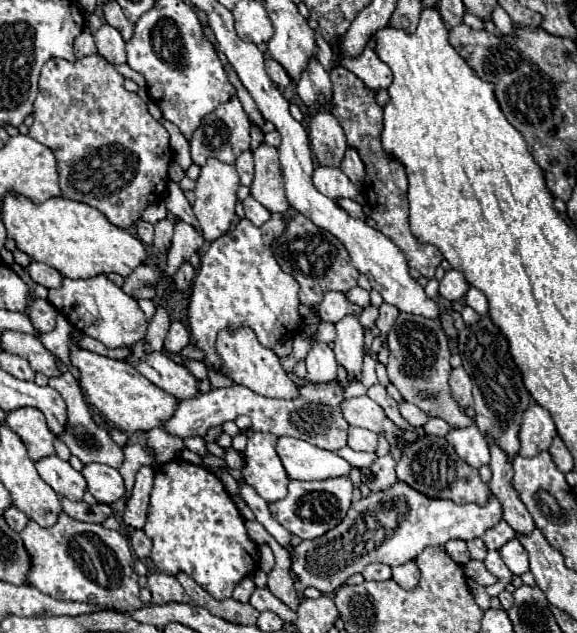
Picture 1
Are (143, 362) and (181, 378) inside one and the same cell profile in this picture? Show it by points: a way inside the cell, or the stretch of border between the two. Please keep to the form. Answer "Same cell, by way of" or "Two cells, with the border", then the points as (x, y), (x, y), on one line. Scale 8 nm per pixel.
Same cell, by way of (159, 364)

